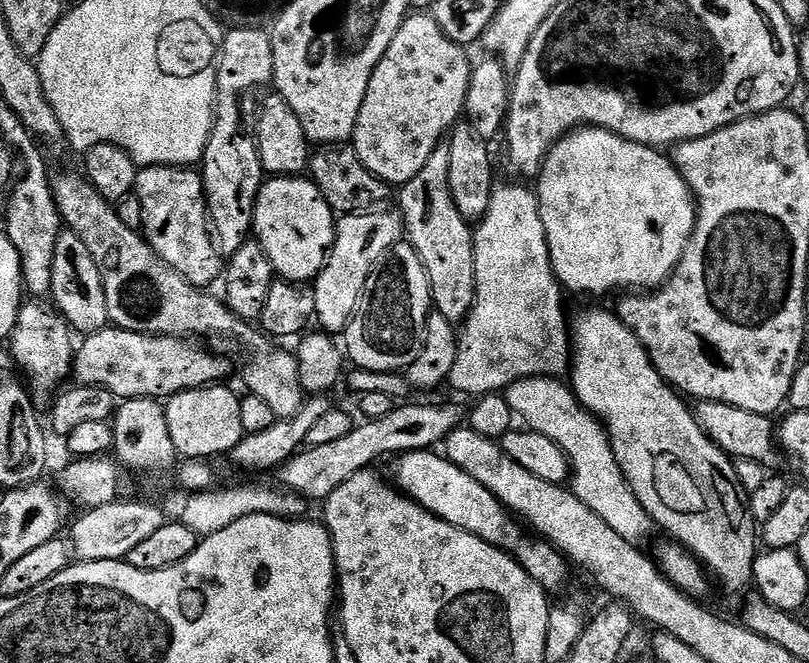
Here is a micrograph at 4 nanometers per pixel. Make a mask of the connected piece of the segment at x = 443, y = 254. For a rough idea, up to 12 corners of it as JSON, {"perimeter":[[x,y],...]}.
{"perimeter":[[450,146],[399,189],[402,232],[451,324],[476,297],[474,228],[450,194]]}

